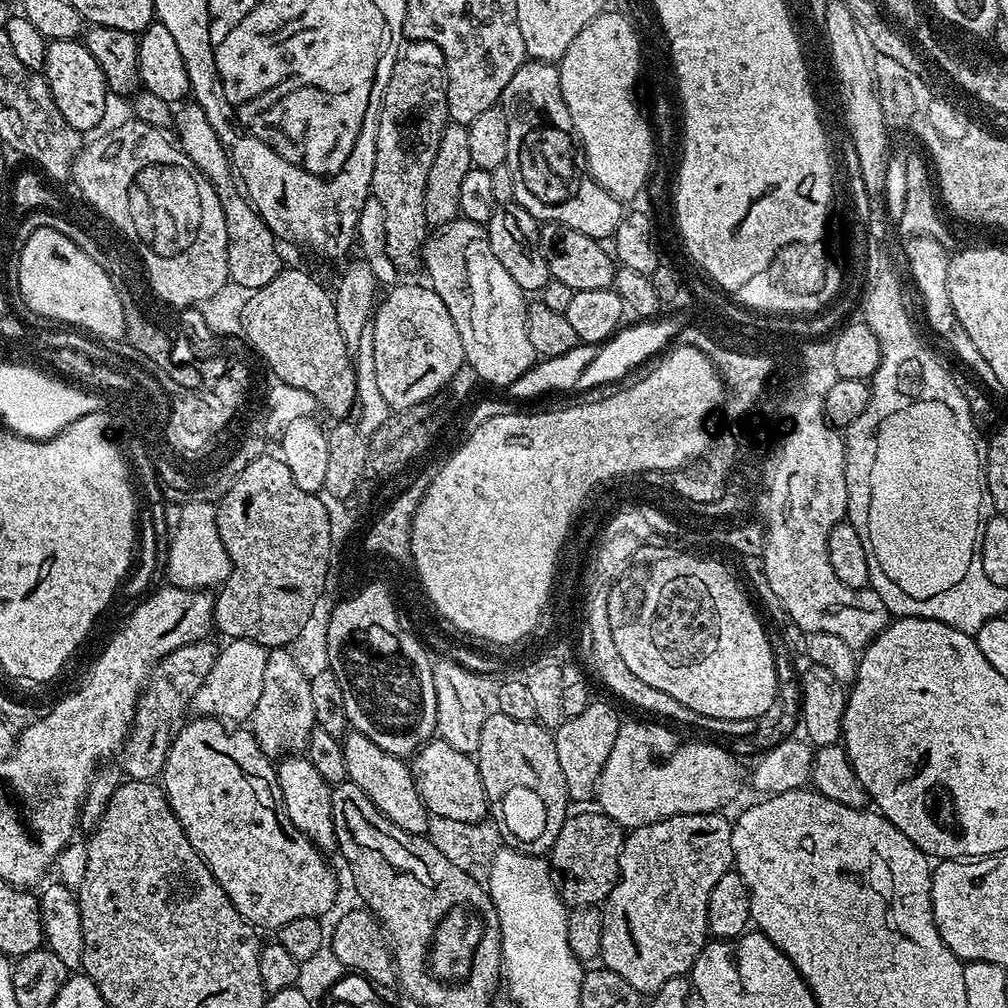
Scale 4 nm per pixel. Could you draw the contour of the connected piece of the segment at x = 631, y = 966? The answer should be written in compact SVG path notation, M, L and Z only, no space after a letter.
M699 812L666 816L658 822L633 828L624 837L620 851L620 877L602 905L604 929L600 943L600 960L639 994L655 994L672 978L687 977L698 954L709 943L708 907L710 890L734 864L732 825L720 812Z

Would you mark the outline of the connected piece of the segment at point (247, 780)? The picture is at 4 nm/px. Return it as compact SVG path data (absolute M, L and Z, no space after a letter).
M201 716L199 718L192 718L192 721L190 720L173 735L172 744L168 747L168 757L164 763L164 771L162 773L164 797L174 810L174 814L180 819L186 838L190 838L190 846L194 846L194 850L198 850L198 854L206 862L208 869L214 874L218 886L222 886L222 890L226 890L230 902L234 902L238 914L242 914L242 918L246 918L248 923L257 929L269 928L269 930L275 930L281 928L286 922L294 922L294 918L310 918L311 916L324 918L324 915L331 910L332 903L336 900L336 876L332 873L331 866L324 861L327 860L325 853L317 848L315 842L305 832L285 823L282 819L284 808L270 806L270 804L284 804L282 800L262 800L262 814L252 814L252 800L256 800L254 794L252 794L252 776L270 776L270 769L274 767L273 761L264 754L252 732L247 727L229 726L225 721L217 720L210 716Z

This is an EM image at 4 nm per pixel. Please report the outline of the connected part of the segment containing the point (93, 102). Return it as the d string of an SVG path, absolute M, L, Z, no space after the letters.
M79 39L51 41L42 75L48 82L48 89L62 118L66 118L66 122L74 126L74 130L88 134L91 128L96 128L103 122L110 99L108 83L102 74L102 66L83 42Z

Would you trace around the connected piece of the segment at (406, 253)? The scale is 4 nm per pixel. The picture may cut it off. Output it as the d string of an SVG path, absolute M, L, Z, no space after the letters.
M425 40L405 43L396 57L390 82L386 82L386 94L382 98L371 190L374 199L382 202L386 217L386 254L401 273L408 272L411 268L419 269L422 264L424 241L430 235L430 225L426 222L426 178L434 162L434 154L438 154L438 142L442 142L442 134L449 123L446 69L442 50L438 50L434 42Z

